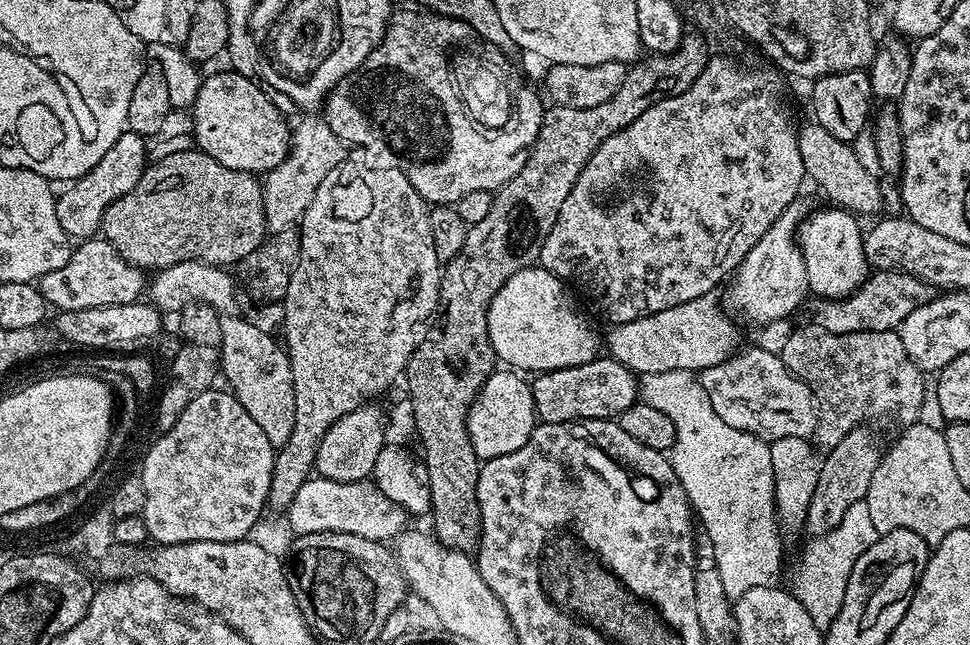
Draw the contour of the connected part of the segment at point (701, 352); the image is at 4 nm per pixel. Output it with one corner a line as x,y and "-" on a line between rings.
712,294
699,296
690,302
682,302
682,306
670,306
670,310
655,312
653,316
615,325
608,336
609,354
621,364
621,369
633,374
670,370
699,374
710,366
733,359
741,347
740,332
732,328
733,317
716,305
716,298

